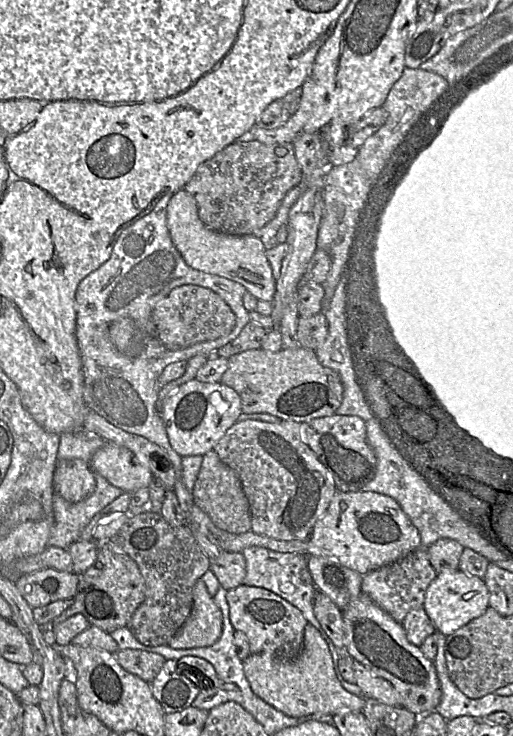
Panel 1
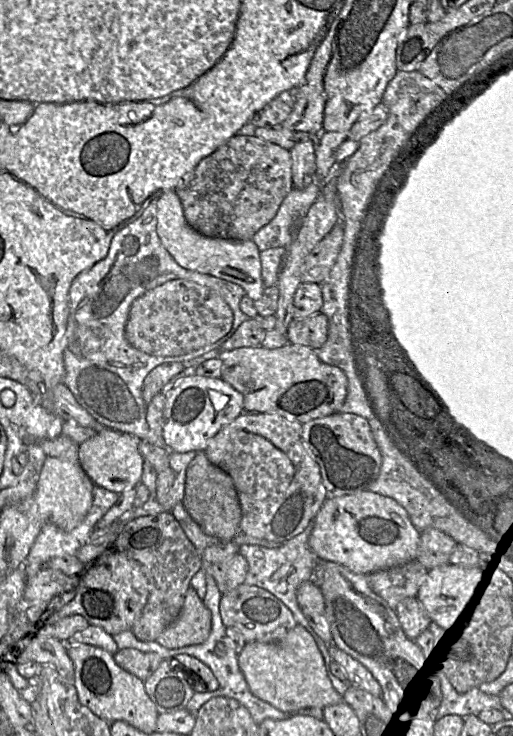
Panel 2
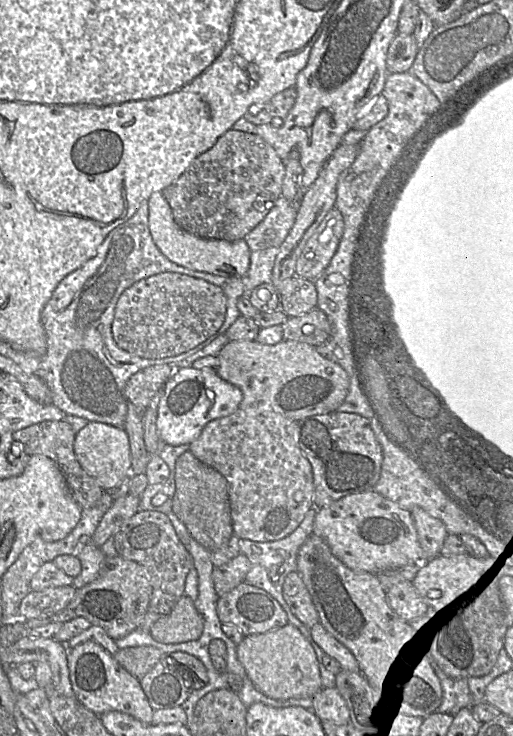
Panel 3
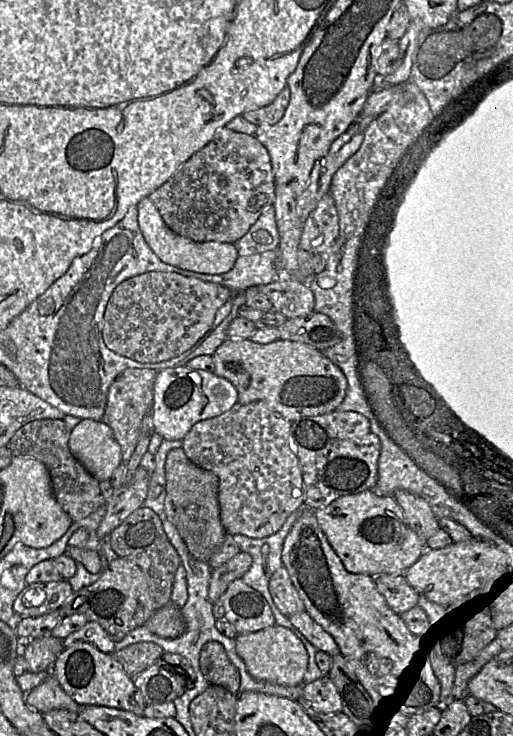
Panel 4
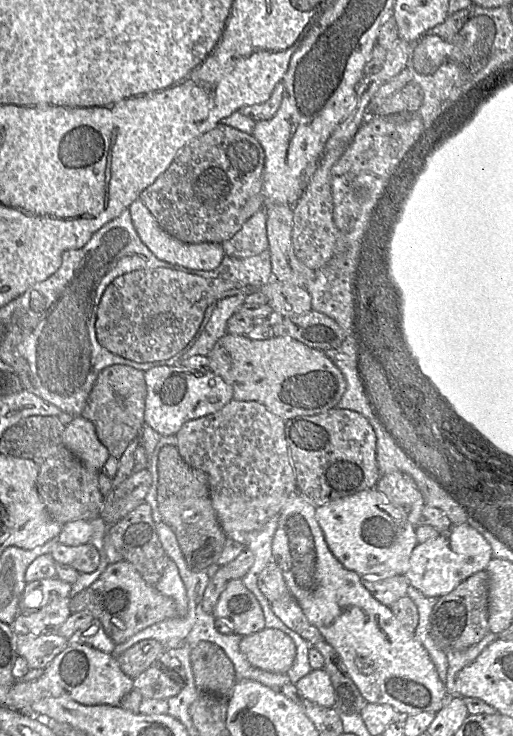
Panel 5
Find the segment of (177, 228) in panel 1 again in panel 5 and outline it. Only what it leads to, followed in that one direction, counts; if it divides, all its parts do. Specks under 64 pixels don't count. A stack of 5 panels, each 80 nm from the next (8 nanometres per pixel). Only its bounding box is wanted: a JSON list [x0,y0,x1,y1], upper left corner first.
[128,199,225,271]

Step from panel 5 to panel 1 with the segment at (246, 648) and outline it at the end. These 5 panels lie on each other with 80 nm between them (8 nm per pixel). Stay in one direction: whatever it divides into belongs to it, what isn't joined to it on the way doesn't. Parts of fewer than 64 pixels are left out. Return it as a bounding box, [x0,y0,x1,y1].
[242,624,365,716]

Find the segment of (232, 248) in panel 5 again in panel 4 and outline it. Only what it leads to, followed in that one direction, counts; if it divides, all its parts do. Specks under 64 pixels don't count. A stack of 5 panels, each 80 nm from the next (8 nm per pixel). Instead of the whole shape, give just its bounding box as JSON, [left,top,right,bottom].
[234,205,279,256]

